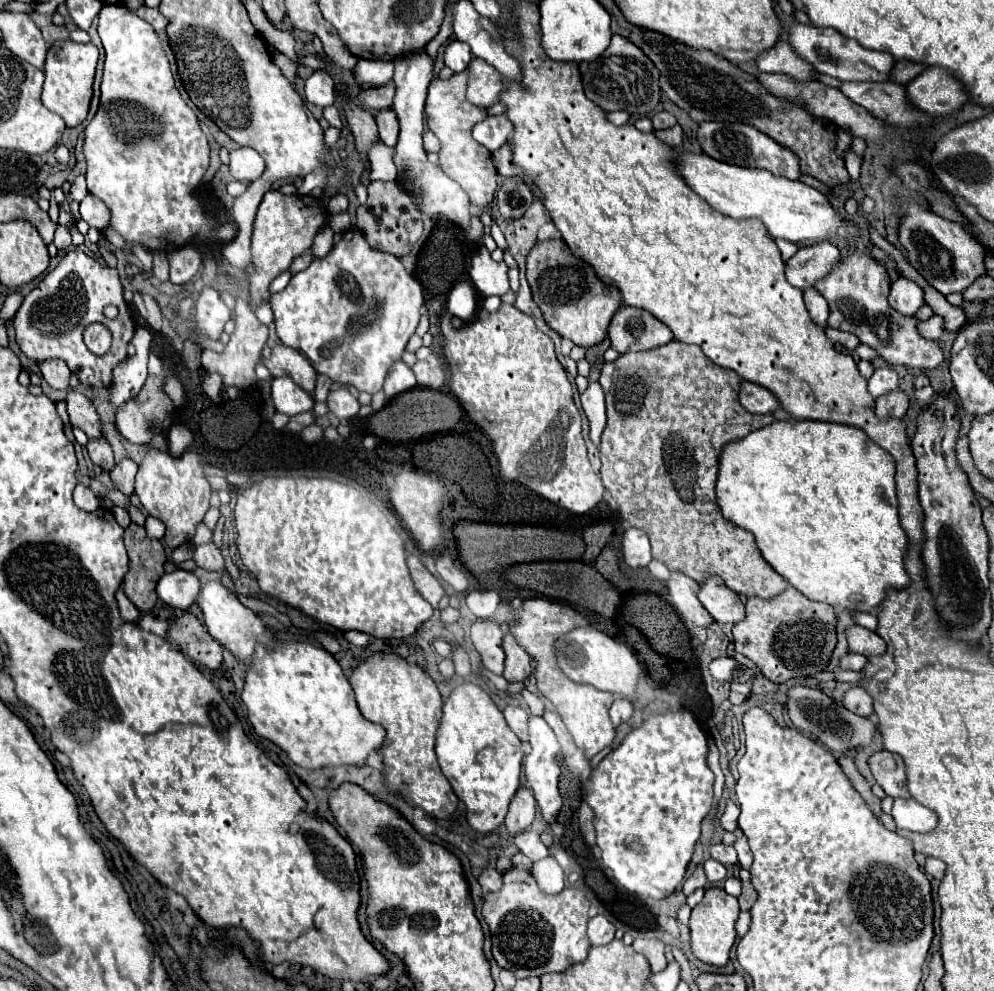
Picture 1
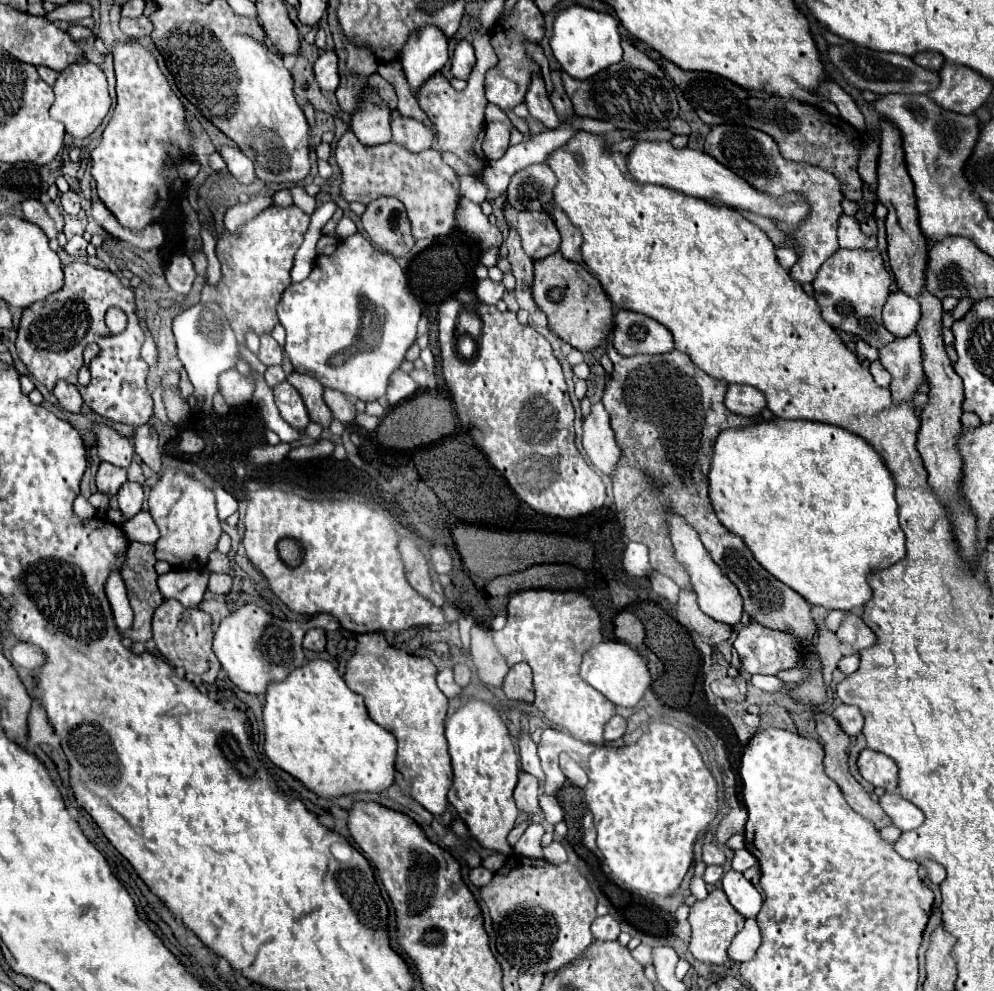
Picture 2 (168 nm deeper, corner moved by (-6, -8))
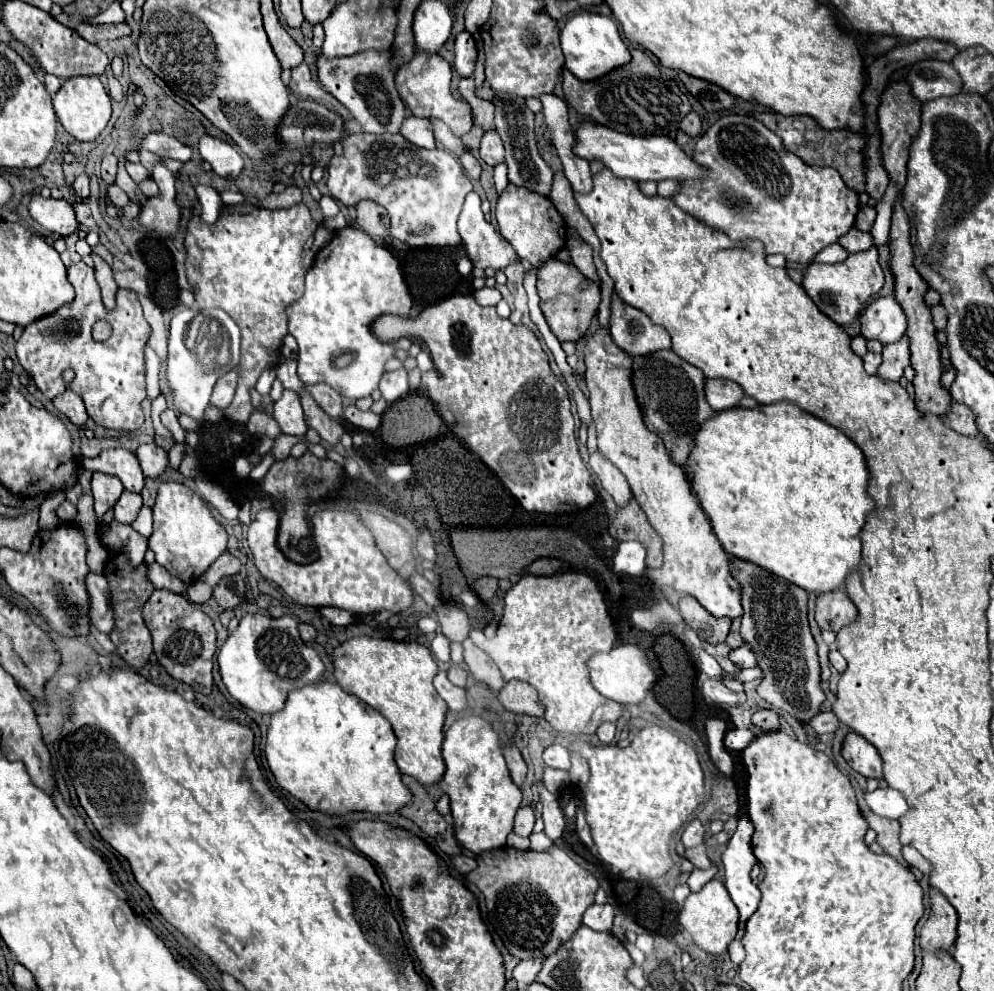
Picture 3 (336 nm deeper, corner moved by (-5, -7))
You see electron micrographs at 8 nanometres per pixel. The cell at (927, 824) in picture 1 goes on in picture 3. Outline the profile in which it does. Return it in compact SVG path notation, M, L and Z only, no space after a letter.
M891 787L875 789L873 793L865 793L865 801L873 813L887 817L887 819L901 819L909 811L903 795Z

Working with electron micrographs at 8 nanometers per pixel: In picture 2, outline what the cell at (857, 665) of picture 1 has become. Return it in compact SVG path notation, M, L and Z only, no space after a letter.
M852 654L852 656L844 656L840 662L838 662L838 670L840 672L844 672L846 676L848 674L852 674L852 672L856 672L856 668L858 668L858 654Z

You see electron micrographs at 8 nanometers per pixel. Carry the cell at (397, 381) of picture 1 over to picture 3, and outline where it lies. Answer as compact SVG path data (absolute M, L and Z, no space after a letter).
M397 369L397 371L389 371L381 377L379 383L381 395L383 399L391 405L399 399L403 399L409 393L409 383L407 383L407 371L405 369Z

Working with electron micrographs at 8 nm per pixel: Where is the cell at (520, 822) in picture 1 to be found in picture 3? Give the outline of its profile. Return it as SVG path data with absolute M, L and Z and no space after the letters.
M515 745L513 747L505 747L503 751L505 751L507 765L511 769L511 777L513 777L515 785L521 787L525 783L525 779L527 779L527 765L525 765L525 761L523 761L523 757L521 757L521 753L519 753L519 749Z

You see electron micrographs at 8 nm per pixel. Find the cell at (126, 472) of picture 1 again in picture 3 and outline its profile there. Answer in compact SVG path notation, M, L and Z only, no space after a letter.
M123 491L123 495L119 497L119 501L115 505L115 517L113 519L117 523L133 523L137 519L141 505L143 505L143 501L141 501L139 493Z

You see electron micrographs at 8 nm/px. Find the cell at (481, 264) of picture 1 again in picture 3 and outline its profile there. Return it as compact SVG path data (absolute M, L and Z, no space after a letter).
M483 287L483 289L477 289L475 293L475 299L479 305L487 307L487 305L497 305L501 301L501 293L495 289L495 287Z

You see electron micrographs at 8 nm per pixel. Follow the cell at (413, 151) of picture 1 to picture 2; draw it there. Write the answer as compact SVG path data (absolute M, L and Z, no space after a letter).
M436 26L420 28L412 32L412 36L408 36L400 58L412 92L416 92L424 84L424 80L428 80L446 64L446 42L448 38Z

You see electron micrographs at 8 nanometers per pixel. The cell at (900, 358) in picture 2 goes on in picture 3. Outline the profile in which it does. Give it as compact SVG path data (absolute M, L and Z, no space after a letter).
M903 337L897 343L883 345L883 363L879 365L879 377L885 381L899 381L909 365L909 339Z

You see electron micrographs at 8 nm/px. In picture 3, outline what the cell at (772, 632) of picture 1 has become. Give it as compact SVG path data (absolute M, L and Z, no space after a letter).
M743 643L743 645L737 647L737 649L733 649L733 651L729 653L729 659L731 659L737 667L743 667L743 669L747 669L747 667L757 667L755 653L747 647L747 643Z

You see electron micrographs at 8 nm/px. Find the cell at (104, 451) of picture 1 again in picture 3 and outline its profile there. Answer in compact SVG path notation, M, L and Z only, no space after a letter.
M93 473L91 487L95 497L95 513L105 513L107 509L111 509L123 493L123 483L119 483L119 479L115 479L113 475L103 473Z

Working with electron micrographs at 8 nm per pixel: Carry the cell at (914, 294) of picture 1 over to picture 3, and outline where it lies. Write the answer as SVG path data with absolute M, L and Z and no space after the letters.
M893 295L873 299L867 305L867 309L861 313L861 335L865 339L877 339L883 345L887 345L887 343L899 341L905 335L905 331L907 331L907 315L905 315L903 307L897 303L897 299Z

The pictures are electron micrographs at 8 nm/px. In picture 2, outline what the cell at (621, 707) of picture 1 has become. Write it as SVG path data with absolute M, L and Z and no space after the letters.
M616 714L616 716L612 716L612 718L608 720L608 724L604 726L604 740L606 740L606 742L618 740L618 738L624 736L624 732L626 732L626 720Z

